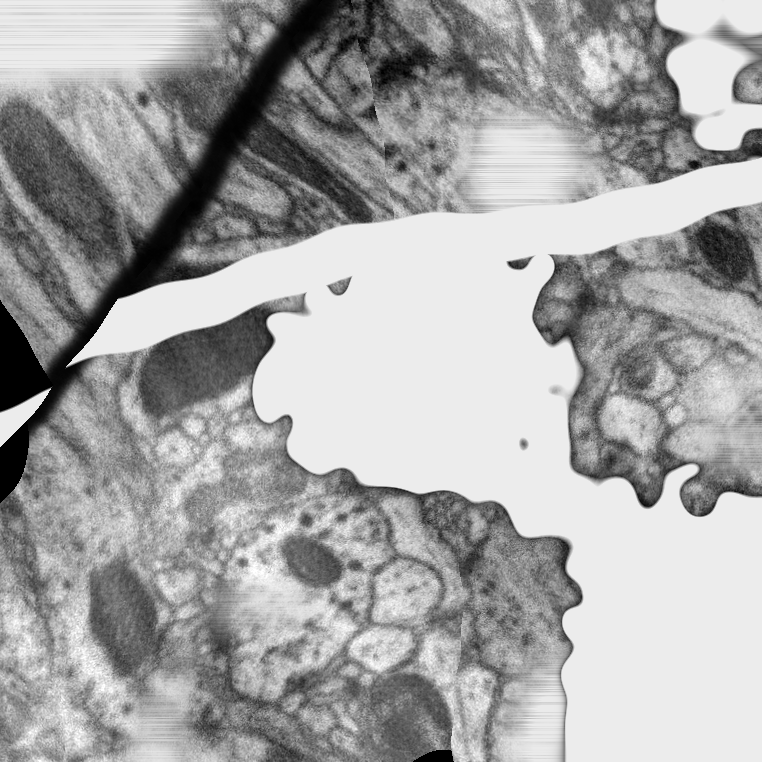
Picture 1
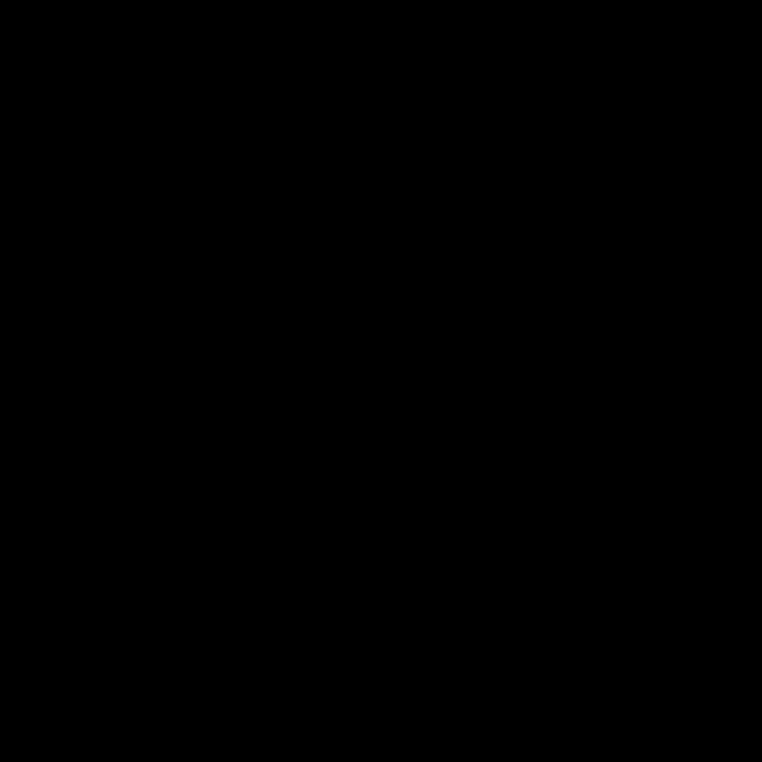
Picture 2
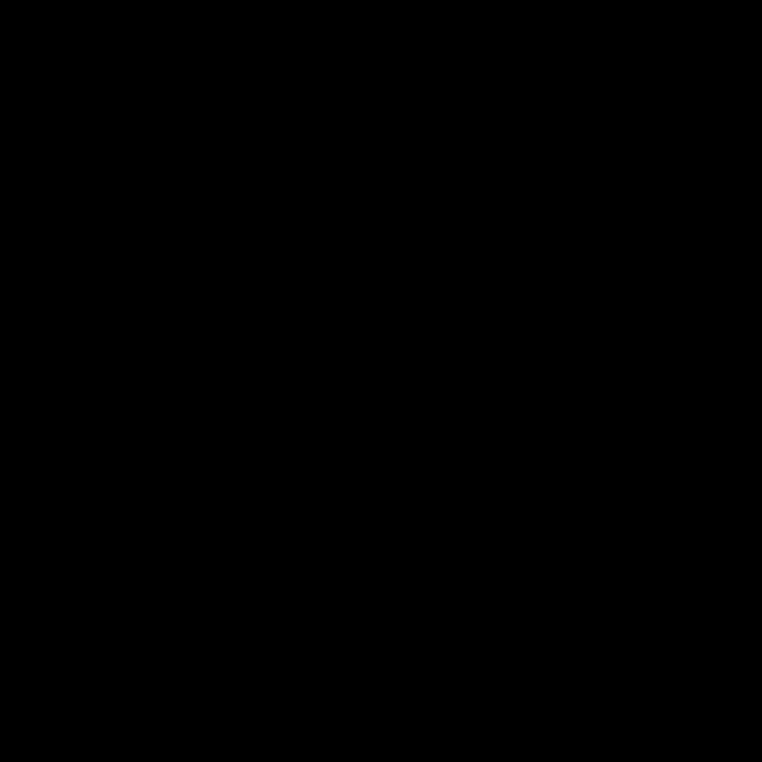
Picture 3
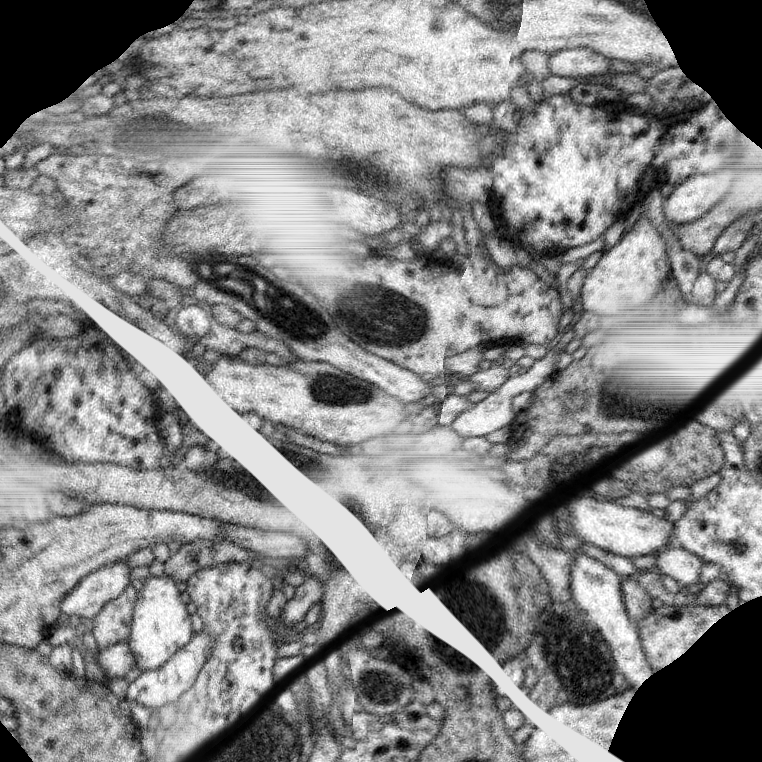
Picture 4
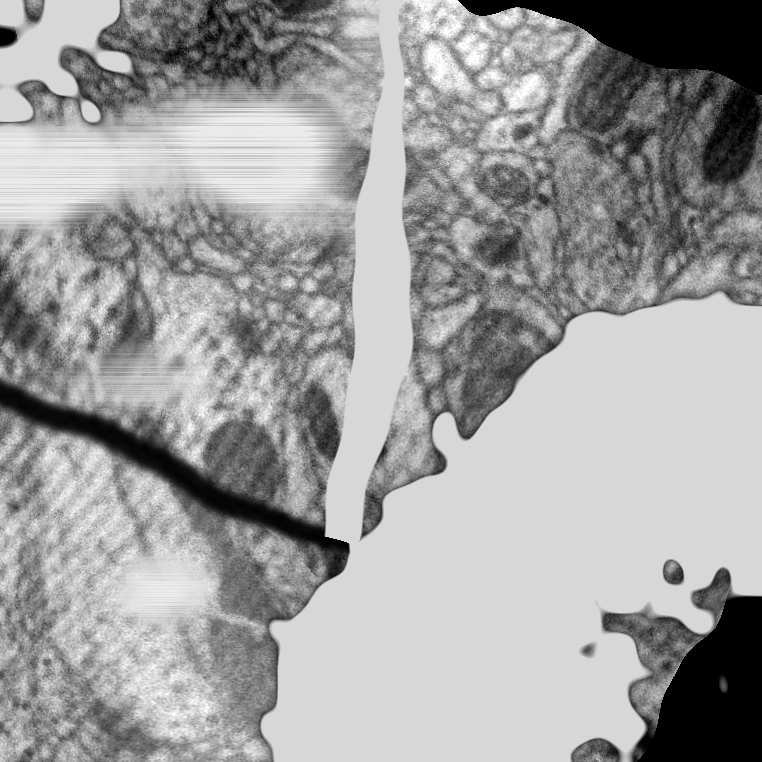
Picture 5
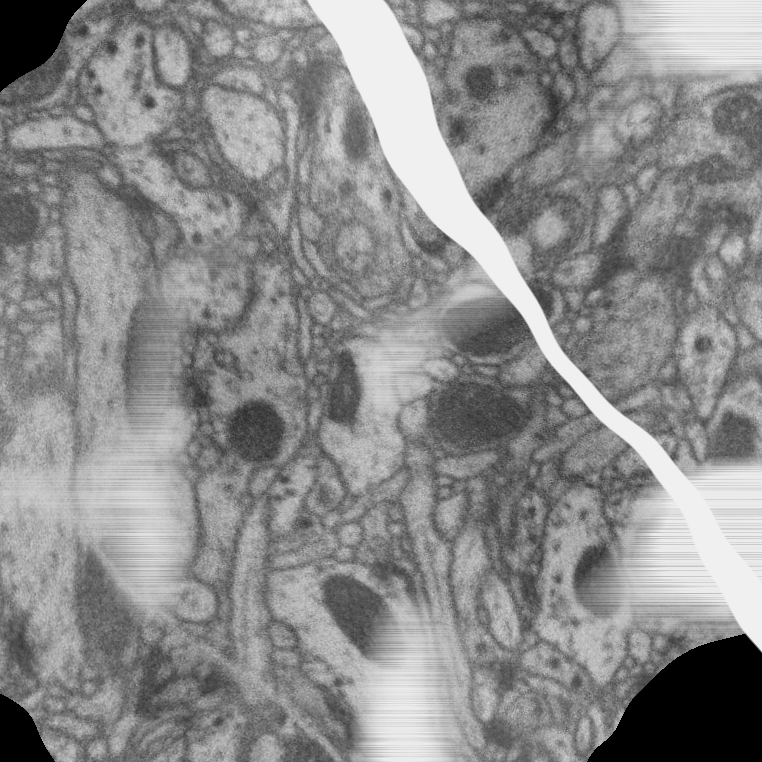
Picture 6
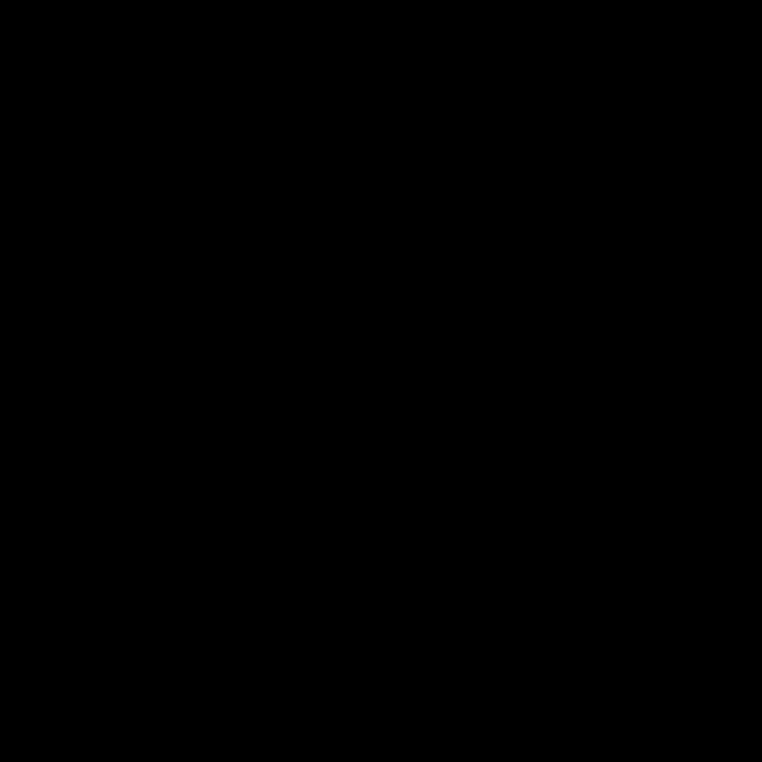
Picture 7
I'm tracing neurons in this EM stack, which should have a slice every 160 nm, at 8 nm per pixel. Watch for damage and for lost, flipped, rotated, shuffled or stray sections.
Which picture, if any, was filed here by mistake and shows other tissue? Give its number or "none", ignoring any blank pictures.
none

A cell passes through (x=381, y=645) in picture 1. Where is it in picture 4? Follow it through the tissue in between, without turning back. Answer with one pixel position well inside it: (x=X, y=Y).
(x=690, y=200)

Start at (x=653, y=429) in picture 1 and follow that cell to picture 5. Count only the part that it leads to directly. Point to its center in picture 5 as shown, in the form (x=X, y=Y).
(x=446, y=77)

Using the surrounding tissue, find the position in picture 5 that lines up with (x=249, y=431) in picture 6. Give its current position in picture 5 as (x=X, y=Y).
(x=234, y=474)

